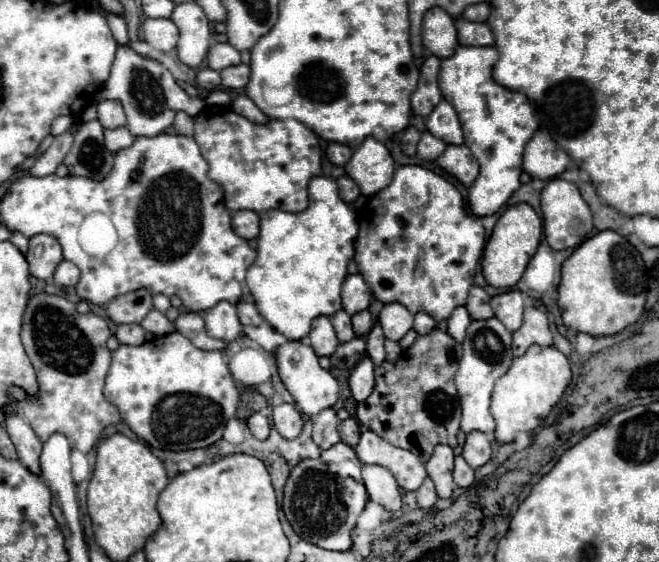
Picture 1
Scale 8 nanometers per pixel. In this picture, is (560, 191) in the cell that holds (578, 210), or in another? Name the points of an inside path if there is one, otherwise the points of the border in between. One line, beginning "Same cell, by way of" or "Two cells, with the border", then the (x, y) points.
Same cell, by way of (572, 200)

